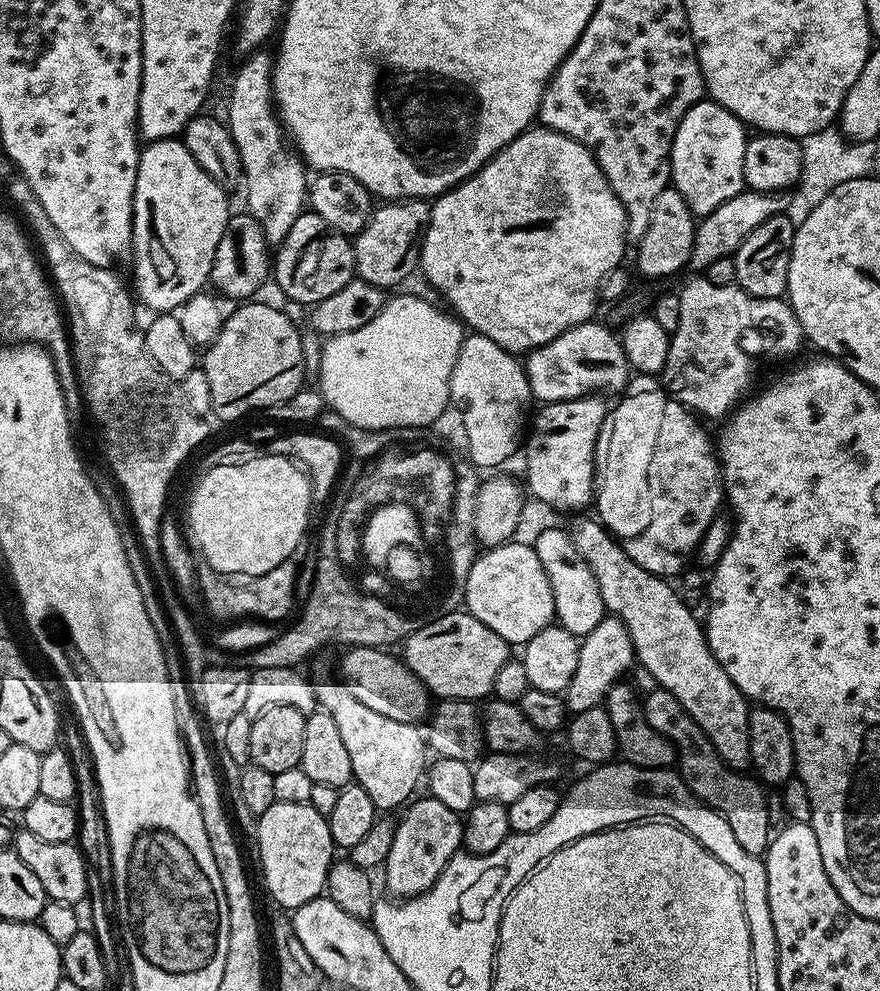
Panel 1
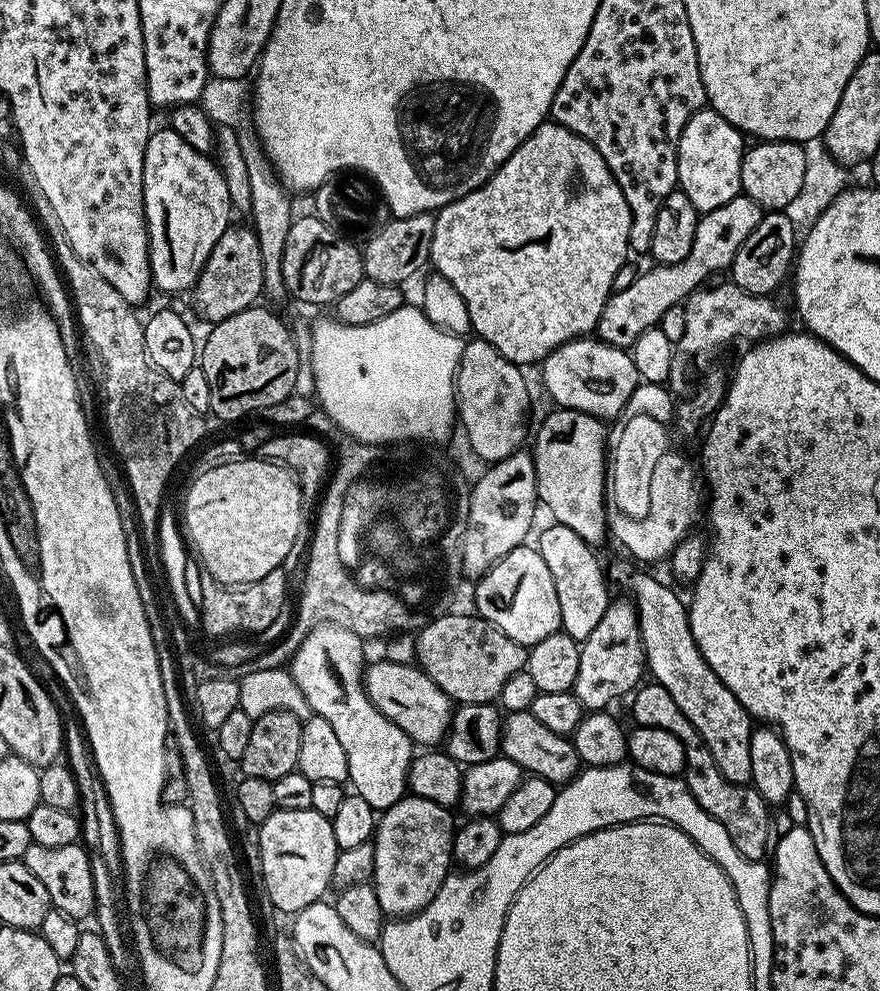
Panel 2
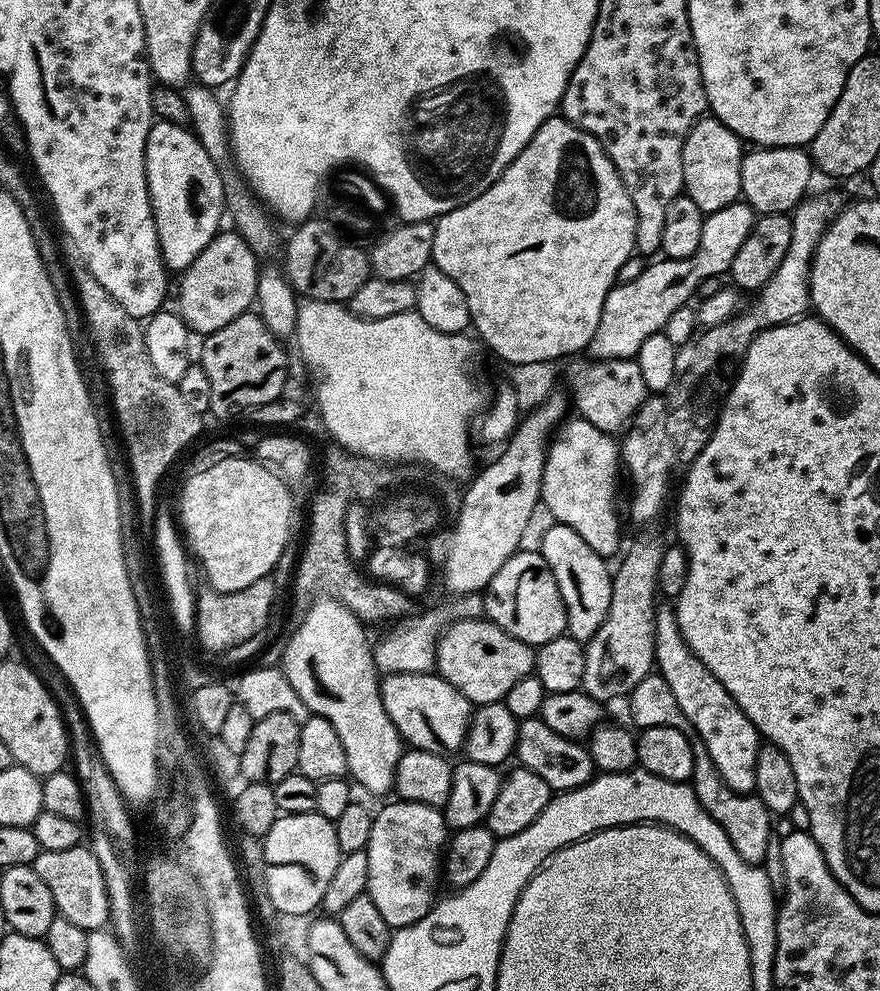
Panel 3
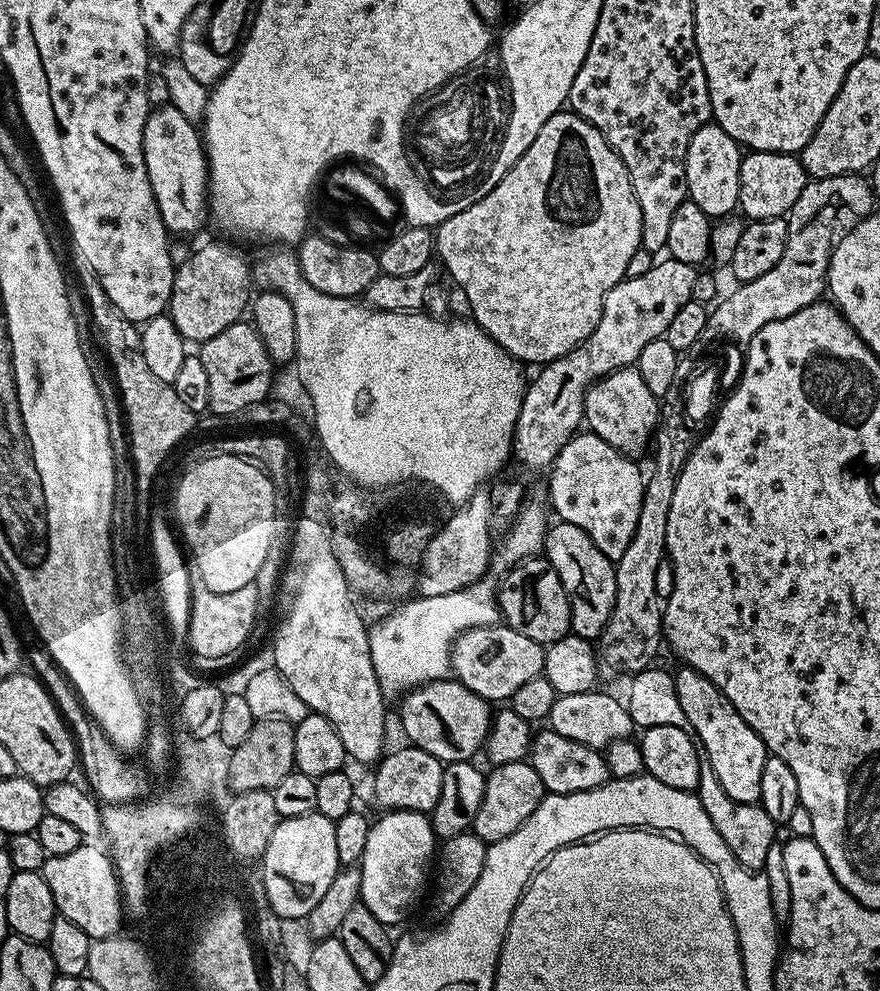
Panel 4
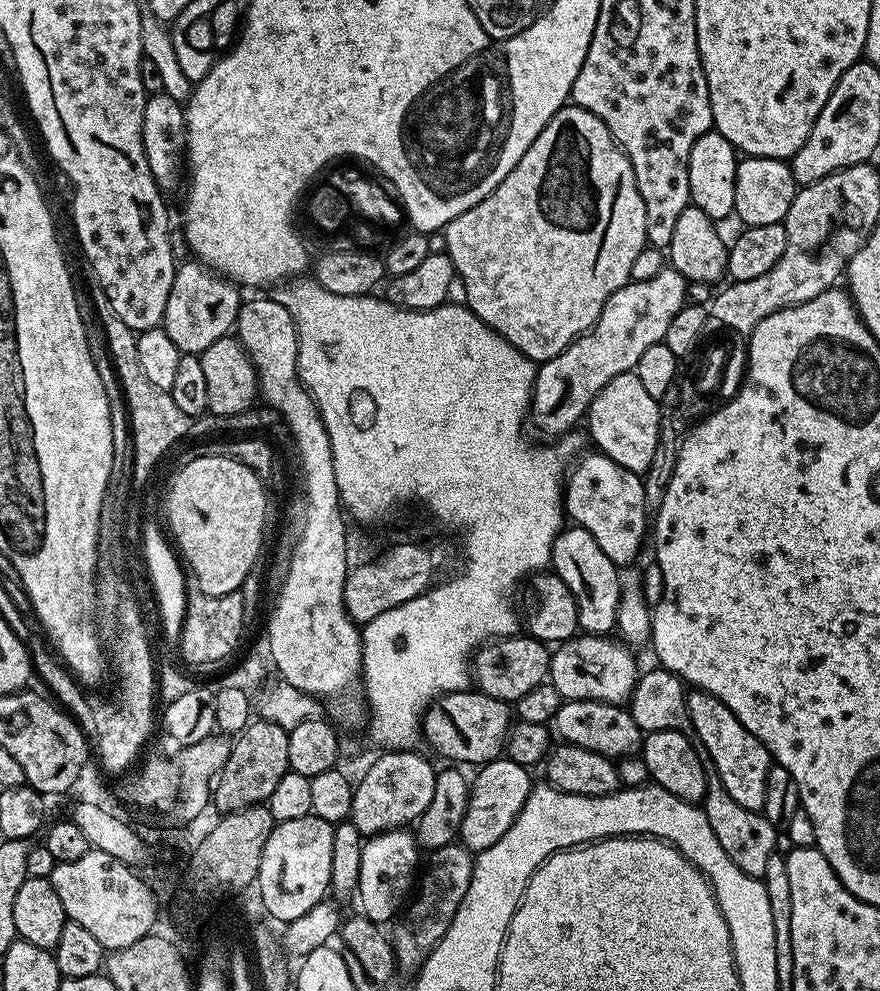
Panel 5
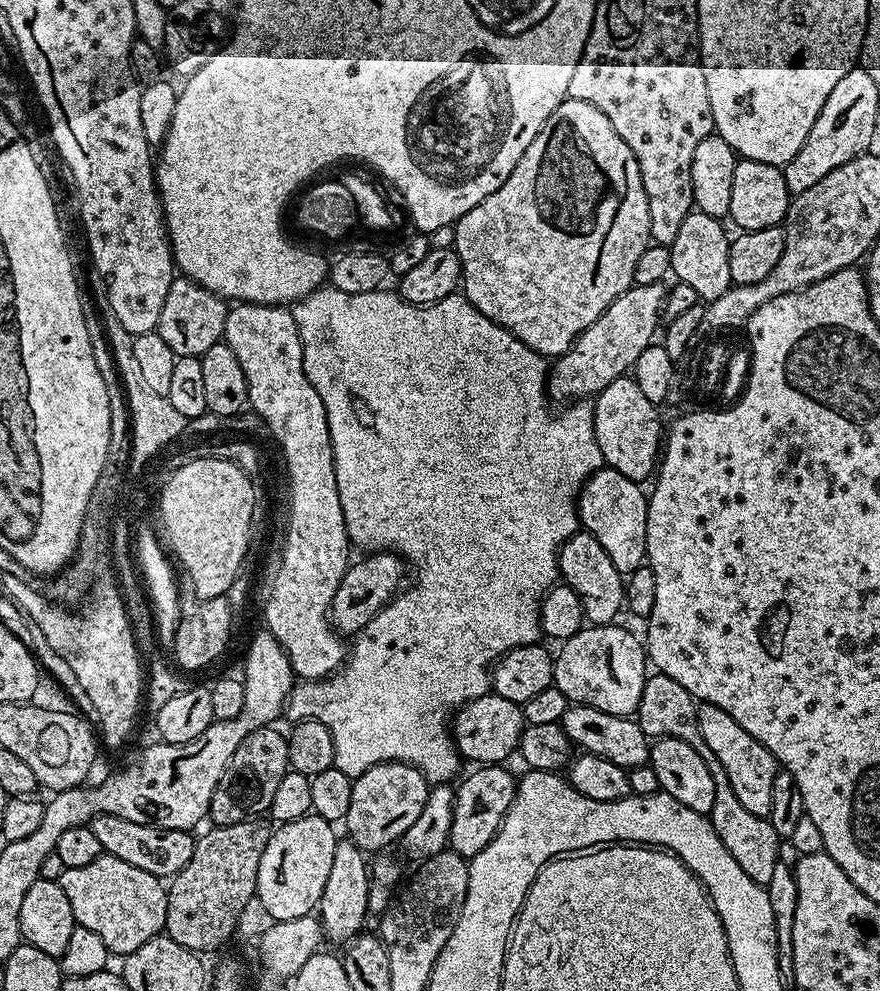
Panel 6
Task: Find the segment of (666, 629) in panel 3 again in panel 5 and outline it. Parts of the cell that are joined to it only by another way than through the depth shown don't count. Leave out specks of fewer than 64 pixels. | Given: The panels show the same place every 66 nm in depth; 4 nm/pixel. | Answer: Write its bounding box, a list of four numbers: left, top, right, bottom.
[687,690,774,811]

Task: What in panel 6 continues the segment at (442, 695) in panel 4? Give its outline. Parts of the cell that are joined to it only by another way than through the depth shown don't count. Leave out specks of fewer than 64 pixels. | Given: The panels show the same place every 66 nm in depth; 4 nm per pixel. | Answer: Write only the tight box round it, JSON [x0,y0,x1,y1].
[450,694,525,766]

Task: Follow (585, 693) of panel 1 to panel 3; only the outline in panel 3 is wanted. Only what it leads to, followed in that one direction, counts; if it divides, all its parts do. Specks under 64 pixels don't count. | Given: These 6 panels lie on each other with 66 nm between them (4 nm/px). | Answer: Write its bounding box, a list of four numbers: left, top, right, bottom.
[581,530,666,704]

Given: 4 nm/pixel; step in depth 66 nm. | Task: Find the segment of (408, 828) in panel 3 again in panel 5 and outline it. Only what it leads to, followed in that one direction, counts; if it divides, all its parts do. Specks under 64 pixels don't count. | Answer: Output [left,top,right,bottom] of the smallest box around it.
[356,828,420,924]

